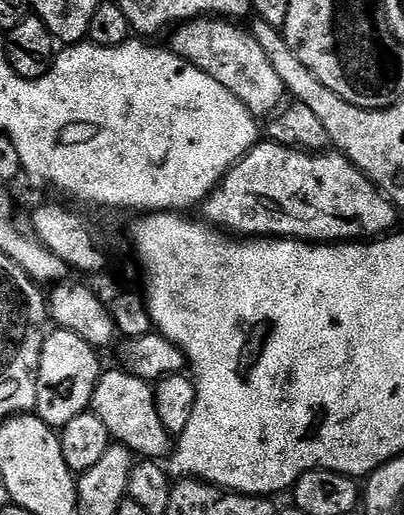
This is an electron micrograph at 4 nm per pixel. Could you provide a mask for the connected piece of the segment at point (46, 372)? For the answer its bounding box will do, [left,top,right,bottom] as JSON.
[35,329,102,429]

